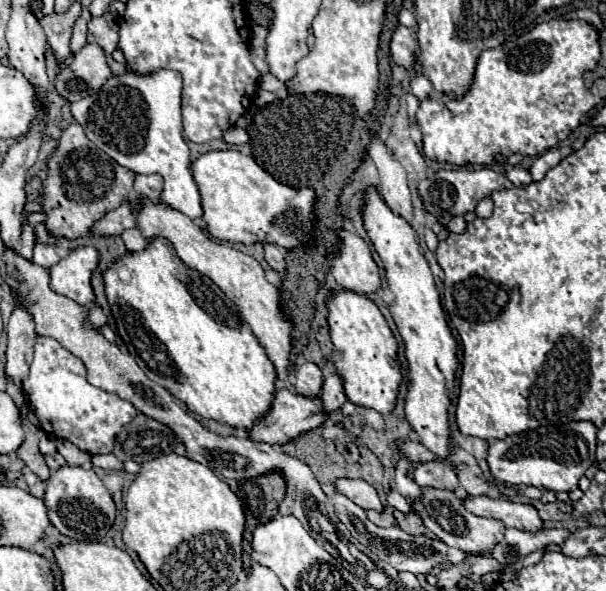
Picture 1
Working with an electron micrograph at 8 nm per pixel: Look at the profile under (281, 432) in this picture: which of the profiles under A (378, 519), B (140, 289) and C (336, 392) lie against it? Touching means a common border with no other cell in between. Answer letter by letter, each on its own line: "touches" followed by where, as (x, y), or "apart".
A: apart
B: touches (263, 413)
C: touches (320, 407)

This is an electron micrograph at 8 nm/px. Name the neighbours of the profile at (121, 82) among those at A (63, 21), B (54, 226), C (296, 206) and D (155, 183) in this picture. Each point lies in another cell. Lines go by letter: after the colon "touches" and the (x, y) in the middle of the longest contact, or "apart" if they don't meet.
A: apart
B: touches (101, 149)
C: touches (197, 189)
D: touches (157, 174)

